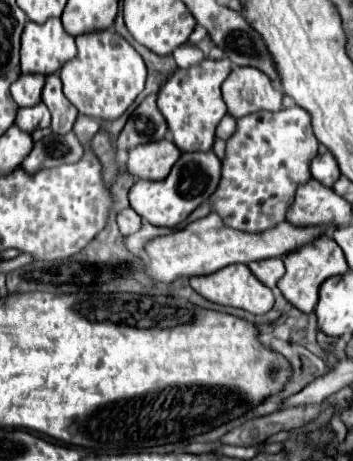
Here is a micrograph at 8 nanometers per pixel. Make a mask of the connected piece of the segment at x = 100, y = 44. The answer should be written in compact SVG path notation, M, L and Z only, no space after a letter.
M114 28L76 36L76 46L78 54L68 60L60 70L66 98L84 116L98 120L120 118L126 108L136 100L136 96L144 90L146 64L142 56L120 34L116 34Z

